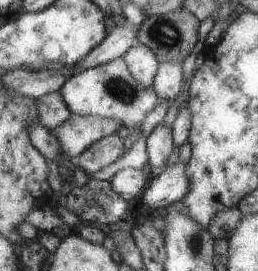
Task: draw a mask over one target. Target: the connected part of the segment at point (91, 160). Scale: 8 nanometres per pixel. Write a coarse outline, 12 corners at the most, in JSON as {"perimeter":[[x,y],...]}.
{"perimeter":[[116,134],[92,144],[77,158],[85,174],[120,160],[127,150]]}

